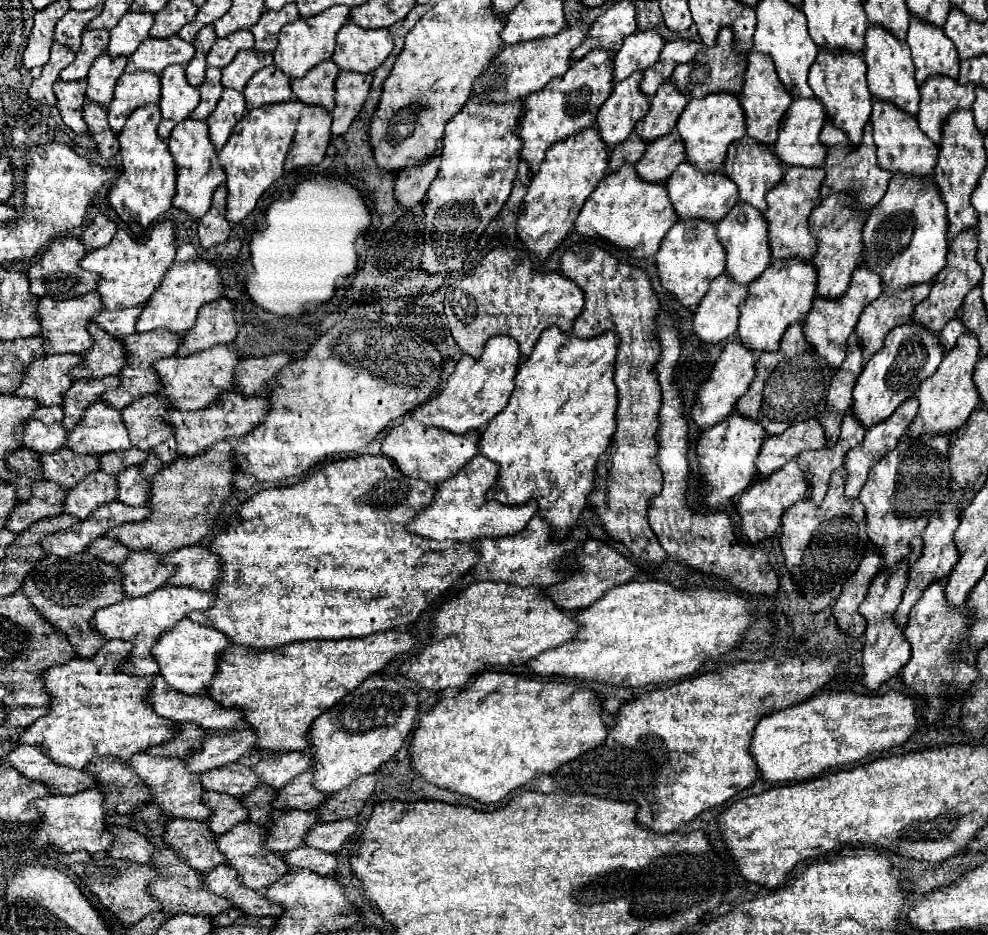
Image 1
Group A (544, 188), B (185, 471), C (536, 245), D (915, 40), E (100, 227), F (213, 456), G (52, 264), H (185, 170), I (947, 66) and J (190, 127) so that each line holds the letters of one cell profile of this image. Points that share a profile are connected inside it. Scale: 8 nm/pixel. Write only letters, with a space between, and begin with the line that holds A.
A C
B F
D I
E
G
H J

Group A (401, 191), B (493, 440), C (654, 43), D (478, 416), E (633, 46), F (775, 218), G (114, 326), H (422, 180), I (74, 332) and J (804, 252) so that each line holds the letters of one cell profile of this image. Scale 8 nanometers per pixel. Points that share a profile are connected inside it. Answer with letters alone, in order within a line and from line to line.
A H
B
C E
D
F J
G
I

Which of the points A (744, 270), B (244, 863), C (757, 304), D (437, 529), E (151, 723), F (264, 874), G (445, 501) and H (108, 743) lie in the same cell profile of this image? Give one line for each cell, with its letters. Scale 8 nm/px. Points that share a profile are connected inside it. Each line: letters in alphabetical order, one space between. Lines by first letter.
A
B F
C
D G
E H

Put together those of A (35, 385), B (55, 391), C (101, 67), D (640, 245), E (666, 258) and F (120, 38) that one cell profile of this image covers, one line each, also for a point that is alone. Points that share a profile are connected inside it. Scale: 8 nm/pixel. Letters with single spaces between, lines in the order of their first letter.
A B
C
D
E
F

